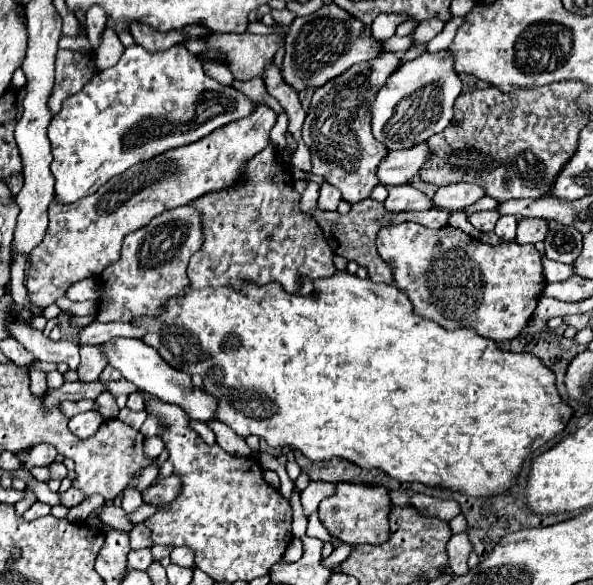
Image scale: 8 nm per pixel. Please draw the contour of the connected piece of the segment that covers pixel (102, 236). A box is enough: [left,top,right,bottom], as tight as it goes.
[26,103,276,309]

